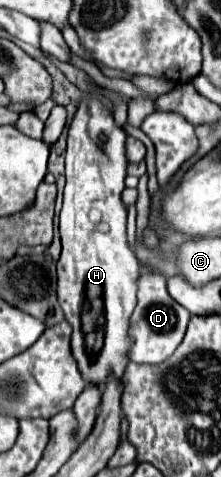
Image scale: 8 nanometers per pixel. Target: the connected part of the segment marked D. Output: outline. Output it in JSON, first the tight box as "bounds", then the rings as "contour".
{"bounds":[130,274,190,364],"contour":[[[162,274],[142,276],[138,280],[138,306],[130,320],[130,334],[134,338],[130,360],[138,364],[164,362],[170,354],[174,354],[174,350],[182,342],[188,320],[190,320],[190,314],[186,314],[186,310],[182,310],[182,306],[178,306],[178,302],[170,298],[166,290],[166,278]]]}

